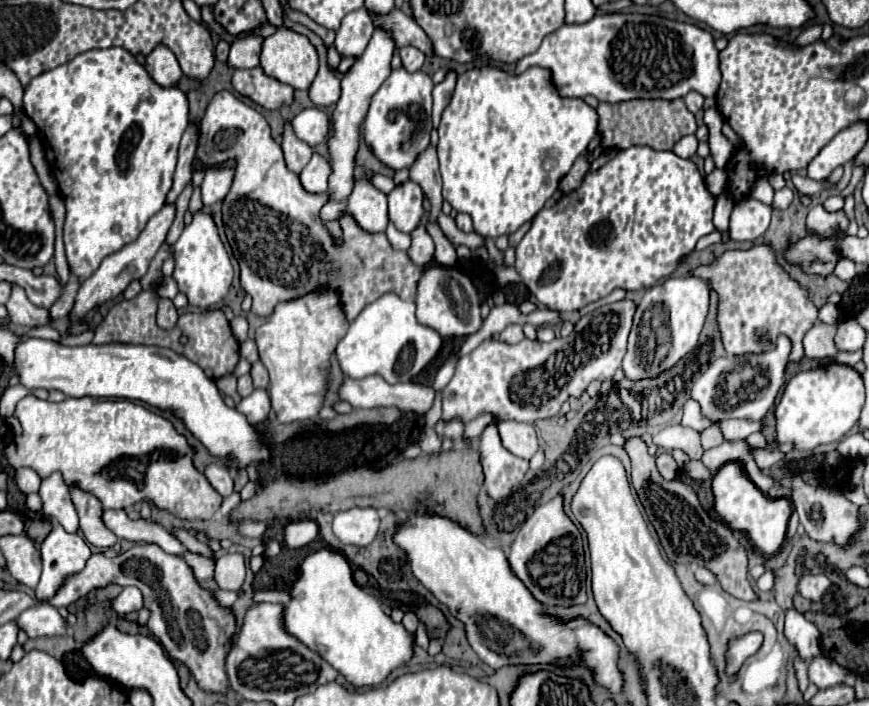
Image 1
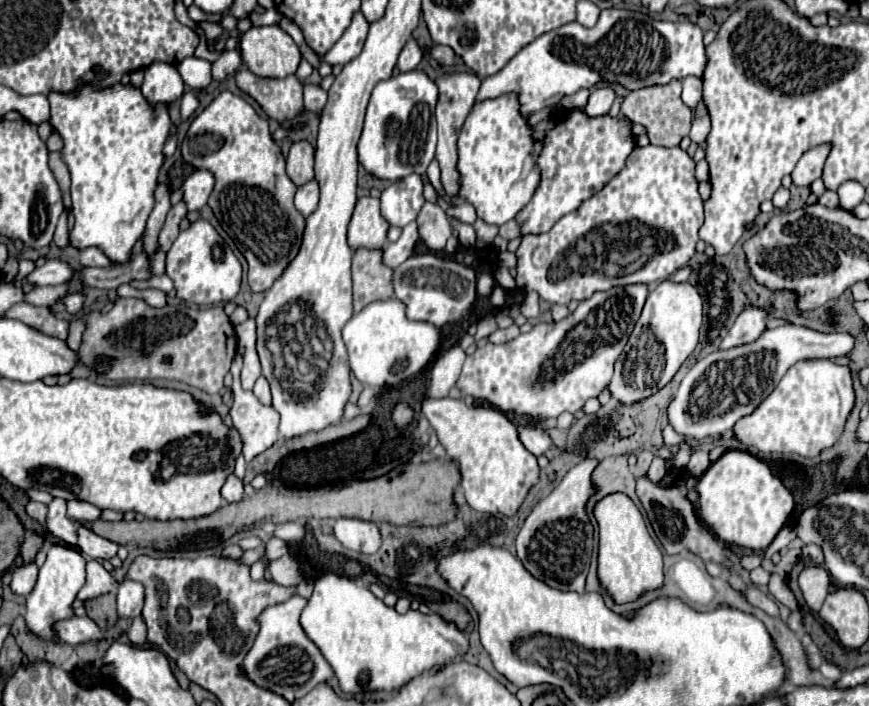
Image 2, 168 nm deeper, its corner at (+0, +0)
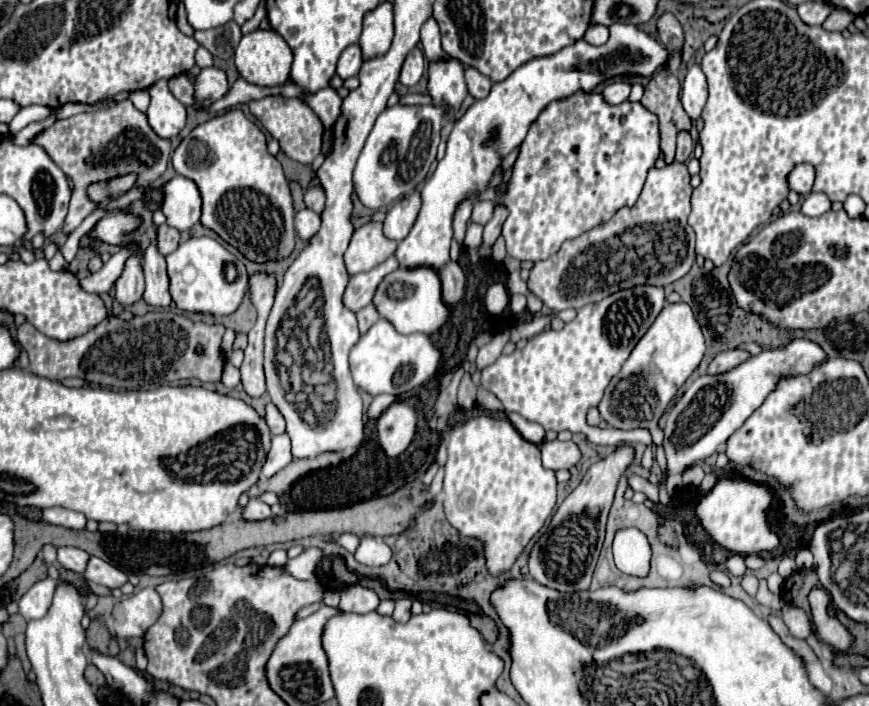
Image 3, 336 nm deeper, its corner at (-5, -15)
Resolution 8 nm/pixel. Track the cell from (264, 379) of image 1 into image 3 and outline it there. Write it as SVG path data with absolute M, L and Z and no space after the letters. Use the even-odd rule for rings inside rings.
M272 402L266 404L266 416L264 416L264 420L266 420L266 424L268 424L268 428L270 428L272 434L282 434L284 432L284 418L282 418L282 414L278 412L278 408Z

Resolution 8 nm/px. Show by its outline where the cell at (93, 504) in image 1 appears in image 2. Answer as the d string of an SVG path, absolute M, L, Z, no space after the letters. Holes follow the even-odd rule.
M79 525L79 543L77 543L77 549L87 555L89 559L95 559L95 561L101 561L101 559L111 559L117 555L117 545L91 533L89 529L83 529L83 525Z

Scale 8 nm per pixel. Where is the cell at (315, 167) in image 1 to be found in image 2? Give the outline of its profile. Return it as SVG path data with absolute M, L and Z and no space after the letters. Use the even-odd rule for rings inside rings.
M315 181L301 185L295 193L295 207L303 217L309 217L317 209L317 201L319 201L319 185L315 185Z

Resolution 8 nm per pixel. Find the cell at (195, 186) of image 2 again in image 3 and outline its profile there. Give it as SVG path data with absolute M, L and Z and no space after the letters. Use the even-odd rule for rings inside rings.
M176 176L164 184L164 204L162 212L168 224L180 232L190 230L200 222L200 190L196 184L184 176Z

